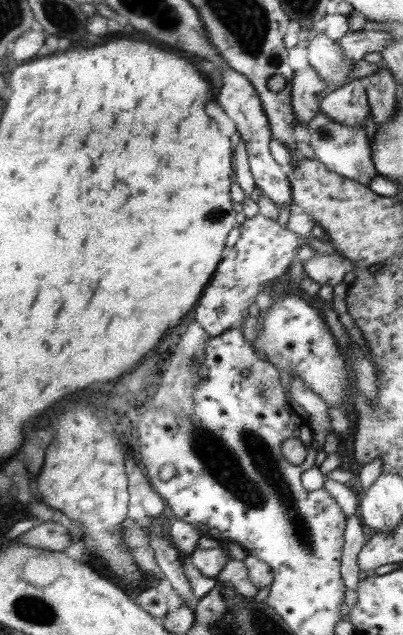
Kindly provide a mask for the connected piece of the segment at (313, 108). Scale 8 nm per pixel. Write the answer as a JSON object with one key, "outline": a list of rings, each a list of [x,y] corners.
{"outline":[[[309,66],[305,70],[294,71],[291,86],[294,117],[300,125],[307,128],[313,116],[320,111],[319,95],[325,91],[326,83]]]}

